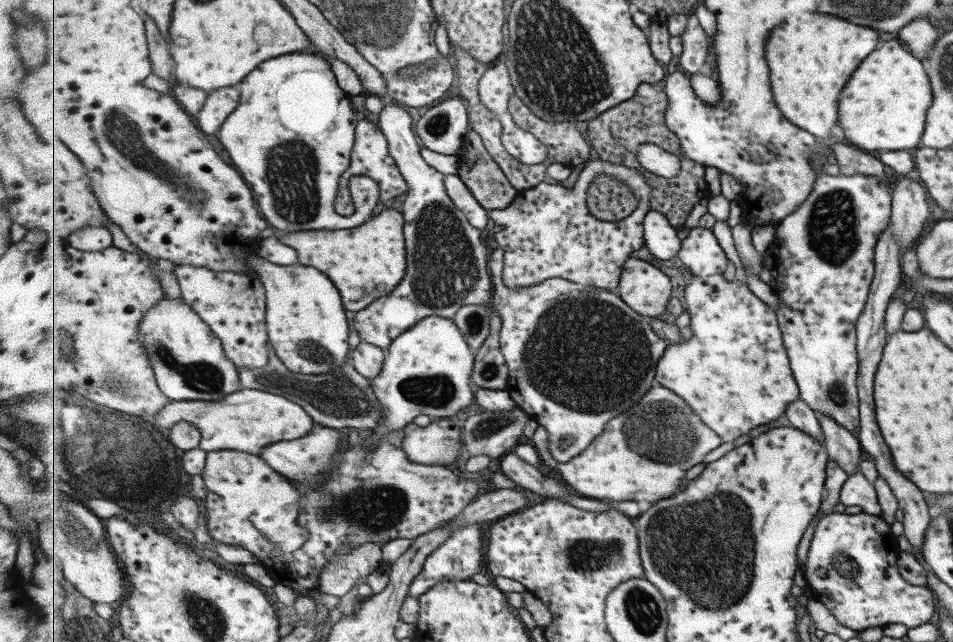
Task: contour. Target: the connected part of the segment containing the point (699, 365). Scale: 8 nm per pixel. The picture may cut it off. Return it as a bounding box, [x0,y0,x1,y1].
[656,273,800,442]

